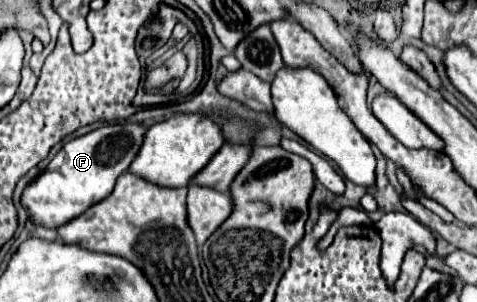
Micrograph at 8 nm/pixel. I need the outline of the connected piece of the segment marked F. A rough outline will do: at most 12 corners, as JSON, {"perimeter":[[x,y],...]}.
{"perimeter":[[121,122],[67,142],[23,192],[59,228],[113,192],[147,126]]}

